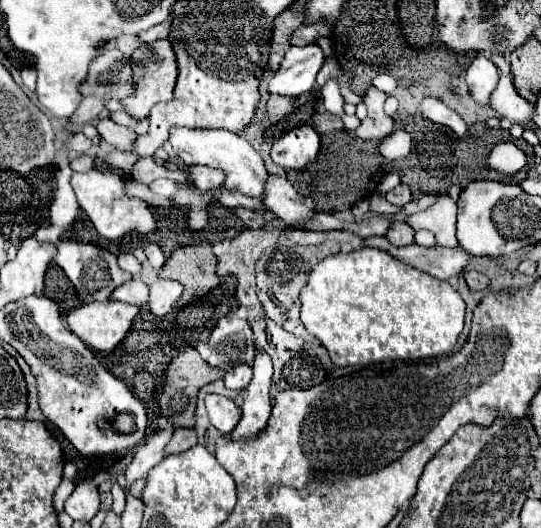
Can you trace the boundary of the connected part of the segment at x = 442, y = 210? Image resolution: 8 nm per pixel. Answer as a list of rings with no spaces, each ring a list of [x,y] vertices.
[[[440,196],[436,198],[436,202],[410,216],[408,224],[418,230],[418,228],[426,228],[432,230],[436,234],[436,242],[440,246],[448,246],[448,248],[456,248],[456,202],[450,196]]]

